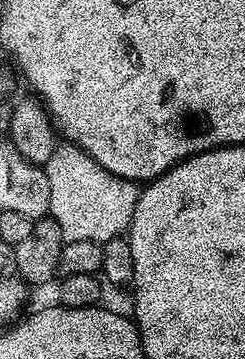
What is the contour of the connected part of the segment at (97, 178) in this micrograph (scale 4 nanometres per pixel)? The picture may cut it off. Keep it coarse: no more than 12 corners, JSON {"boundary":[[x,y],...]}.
{"boundary":[[69,143],[44,173],[66,241],[129,230],[139,182]]}

